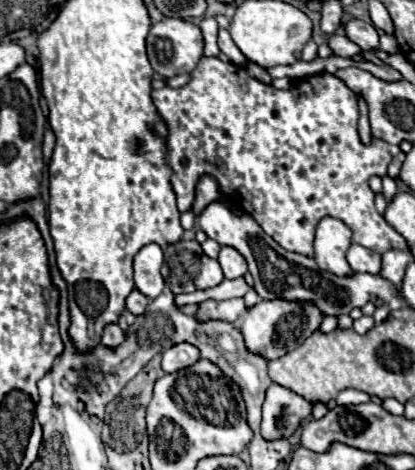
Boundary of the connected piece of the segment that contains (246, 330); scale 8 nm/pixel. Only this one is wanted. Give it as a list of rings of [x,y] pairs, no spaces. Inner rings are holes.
[[[262,300],[248,308],[246,318],[240,322],[240,332],[250,354],[262,356],[264,360],[278,360],[286,352],[298,348],[314,330],[318,330],[322,314],[314,304],[308,302],[286,302],[286,300]]]

